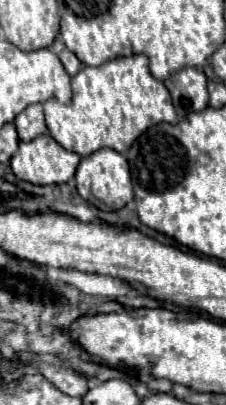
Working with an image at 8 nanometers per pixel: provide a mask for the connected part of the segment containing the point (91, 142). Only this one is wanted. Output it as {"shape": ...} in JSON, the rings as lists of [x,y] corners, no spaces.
{"shape":[[[146,55],[120,57],[98,67],[82,67],[82,71],[72,77],[72,93],[70,105],[62,105],[56,99],[46,101],[44,115],[56,143],[80,157],[92,155],[92,151],[100,147],[112,147],[124,155],[148,127],[162,121],[176,123],[168,89],[152,77]]]}

